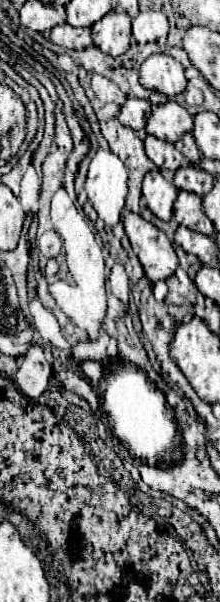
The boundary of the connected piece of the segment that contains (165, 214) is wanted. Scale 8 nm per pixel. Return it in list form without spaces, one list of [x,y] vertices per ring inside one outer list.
[[[151,171],[143,179],[143,197],[151,213],[163,221],[169,221],[173,215],[173,201],[177,197],[177,187],[167,181],[161,171]]]

